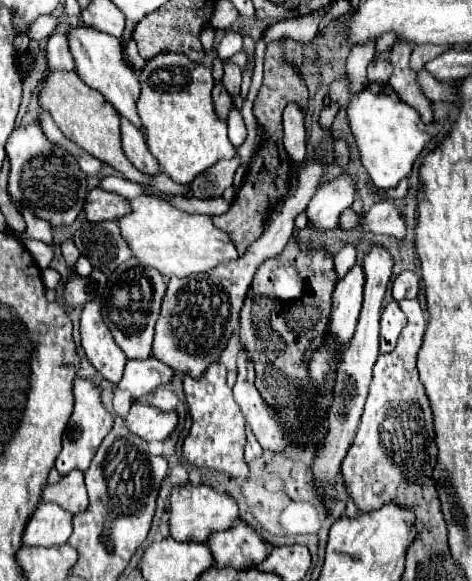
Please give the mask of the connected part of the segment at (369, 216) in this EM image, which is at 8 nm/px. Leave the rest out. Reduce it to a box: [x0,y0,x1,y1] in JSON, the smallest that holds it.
[338,201,406,239]

